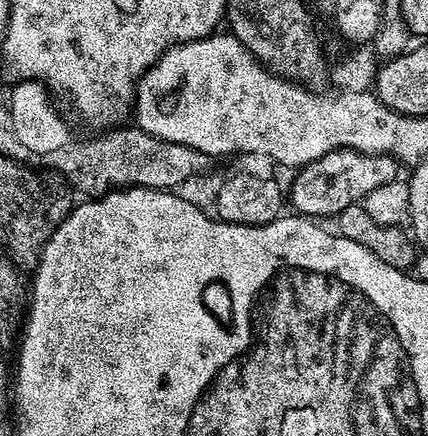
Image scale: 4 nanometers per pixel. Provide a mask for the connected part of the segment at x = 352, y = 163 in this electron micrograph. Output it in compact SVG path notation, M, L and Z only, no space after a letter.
M335 149L322 159L299 166L292 179L292 205L297 214L309 219L335 218L346 207L359 205L374 187L397 180L398 162L386 153L359 153L357 149Z

